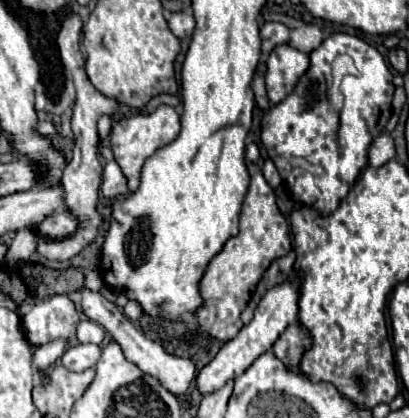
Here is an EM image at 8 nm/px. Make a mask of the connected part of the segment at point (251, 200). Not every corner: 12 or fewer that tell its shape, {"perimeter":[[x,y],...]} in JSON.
{"perimeter":[[249,162],[239,234],[201,280],[199,326],[243,328],[251,290],[291,250],[285,216]]}

